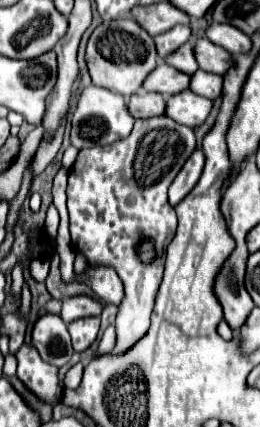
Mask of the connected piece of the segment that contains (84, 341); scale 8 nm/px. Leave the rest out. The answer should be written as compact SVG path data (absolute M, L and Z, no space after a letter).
M86 317L86 319L70 323L68 331L70 331L70 337L72 337L74 351L76 353L86 351L96 341L98 329L100 329L100 317L90 317L90 319Z

